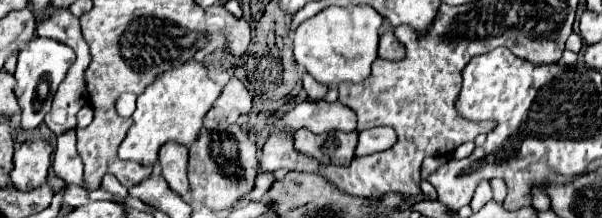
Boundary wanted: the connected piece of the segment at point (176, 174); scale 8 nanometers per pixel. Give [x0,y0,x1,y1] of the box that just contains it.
[159,143,189,197]

